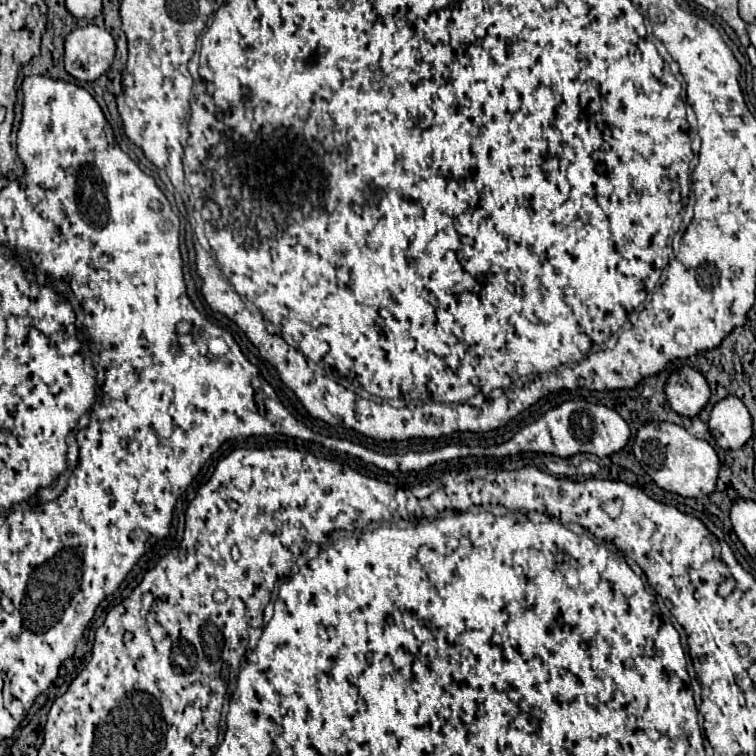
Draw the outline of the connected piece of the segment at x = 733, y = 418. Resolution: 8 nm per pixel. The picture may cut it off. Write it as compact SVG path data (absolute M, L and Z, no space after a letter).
M728 396L714 404L708 430L720 448L738 450L752 436L752 416L738 396Z

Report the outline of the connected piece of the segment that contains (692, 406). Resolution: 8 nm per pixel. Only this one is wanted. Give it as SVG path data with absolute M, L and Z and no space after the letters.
M682 366L670 376L666 384L666 396L676 414L694 418L708 404L710 388L706 378L698 370Z

